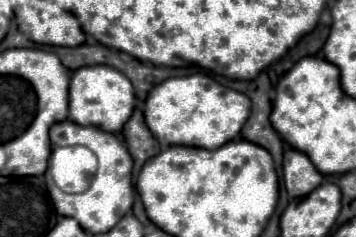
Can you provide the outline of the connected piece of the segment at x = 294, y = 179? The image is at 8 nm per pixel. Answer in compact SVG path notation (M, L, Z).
M288 149L283 158L283 178L290 197L304 197L322 183L322 175L316 171L312 161L296 151Z

